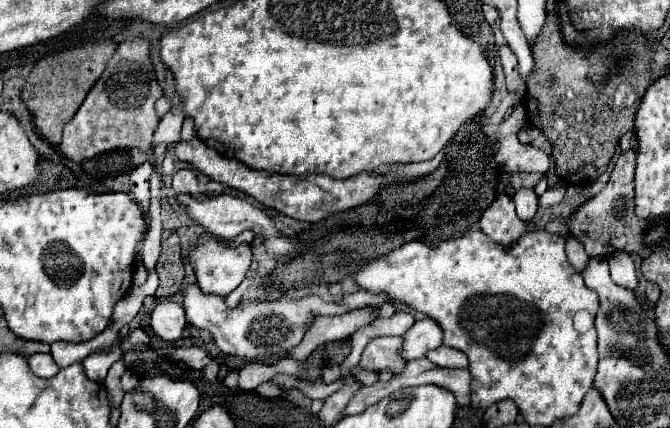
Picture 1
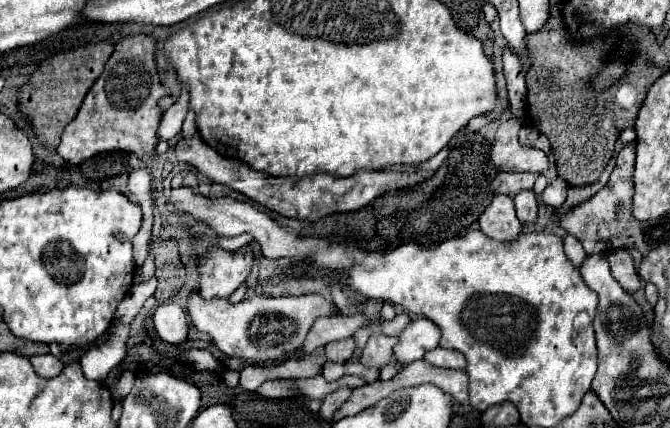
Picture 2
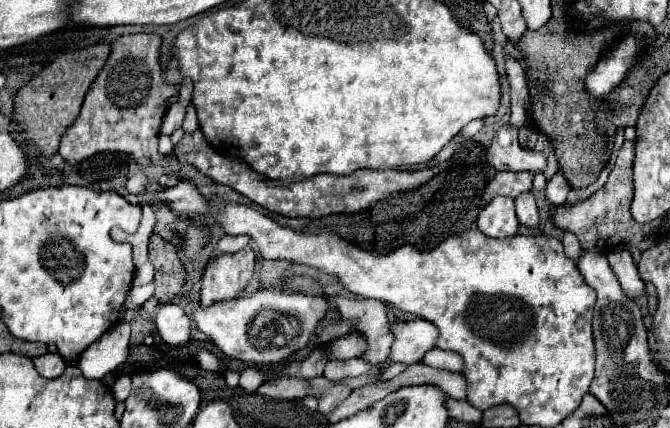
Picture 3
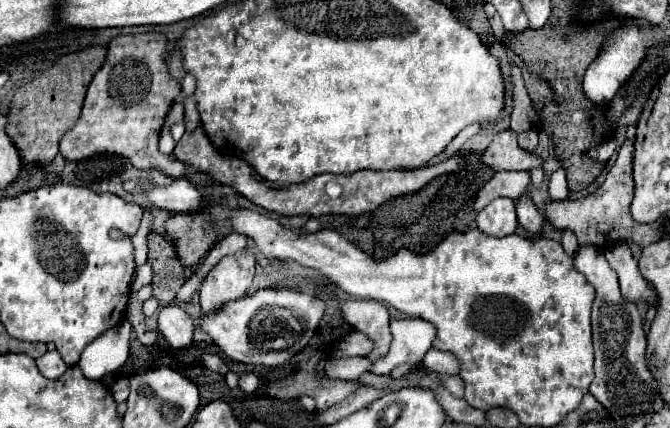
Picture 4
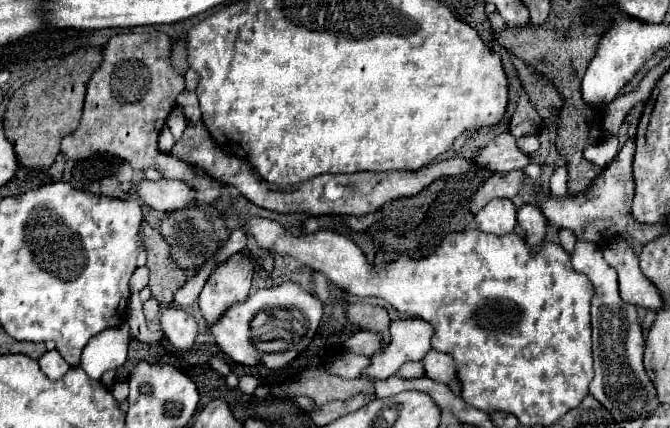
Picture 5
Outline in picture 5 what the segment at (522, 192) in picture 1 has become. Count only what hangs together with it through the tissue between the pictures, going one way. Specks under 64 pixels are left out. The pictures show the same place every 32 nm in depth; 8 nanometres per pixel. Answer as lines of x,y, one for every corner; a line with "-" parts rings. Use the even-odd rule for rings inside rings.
526,204
518,210
518,222
520,222
522,230
526,232
528,248
538,250
538,246
544,242
546,226
548,226
548,220
544,218
544,214
536,206

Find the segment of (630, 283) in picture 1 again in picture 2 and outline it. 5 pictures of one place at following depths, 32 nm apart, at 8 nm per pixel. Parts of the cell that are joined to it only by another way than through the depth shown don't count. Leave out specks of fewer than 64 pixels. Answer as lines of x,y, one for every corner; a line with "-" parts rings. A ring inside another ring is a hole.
616,250
616,252
608,254
608,262
610,262
614,278
620,282
620,286
626,292
634,294
642,286
638,274
636,274
636,268
634,268
632,256
628,254
628,250

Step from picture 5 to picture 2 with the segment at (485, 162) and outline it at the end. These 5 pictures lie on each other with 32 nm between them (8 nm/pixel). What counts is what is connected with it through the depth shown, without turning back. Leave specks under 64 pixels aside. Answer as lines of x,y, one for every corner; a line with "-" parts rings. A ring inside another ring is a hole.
510,118
496,130
496,140
490,150
490,162
506,172
536,172
548,170
548,158
542,150
520,146
518,133
523,123

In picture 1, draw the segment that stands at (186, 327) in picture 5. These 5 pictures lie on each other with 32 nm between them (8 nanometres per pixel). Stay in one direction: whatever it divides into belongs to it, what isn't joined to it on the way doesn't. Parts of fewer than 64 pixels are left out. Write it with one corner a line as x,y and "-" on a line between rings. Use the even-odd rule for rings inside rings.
160,300
150,316
150,326
166,342
180,340
184,328
188,326
184,308
172,300

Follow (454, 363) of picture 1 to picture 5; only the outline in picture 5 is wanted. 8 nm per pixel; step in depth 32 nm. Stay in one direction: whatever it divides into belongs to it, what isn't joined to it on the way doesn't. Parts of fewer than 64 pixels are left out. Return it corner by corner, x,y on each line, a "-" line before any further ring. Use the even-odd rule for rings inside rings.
430,350
428,356
424,356
424,368
426,368
426,376
440,384
448,384
452,378
456,378
456,368
452,358
436,350

